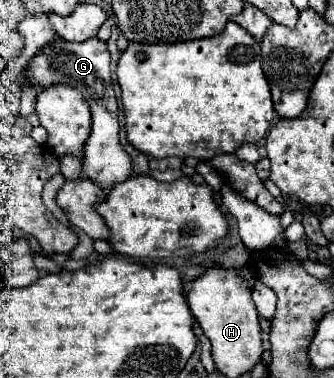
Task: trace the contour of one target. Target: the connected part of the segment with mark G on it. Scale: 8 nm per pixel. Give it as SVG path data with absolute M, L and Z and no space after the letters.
M56 38L56 42L48 46L48 50L44 50L44 54L36 58L36 62L32 62L32 78L40 82L40 88L64 82L76 90L82 90L90 108L94 110L94 132L90 132L82 152L82 172L88 180L96 184L114 186L134 174L132 158L120 144L118 102L114 96L112 76L110 76L110 52L104 42L92 38L88 42L76 44L76 42L62 42L62 38Z

